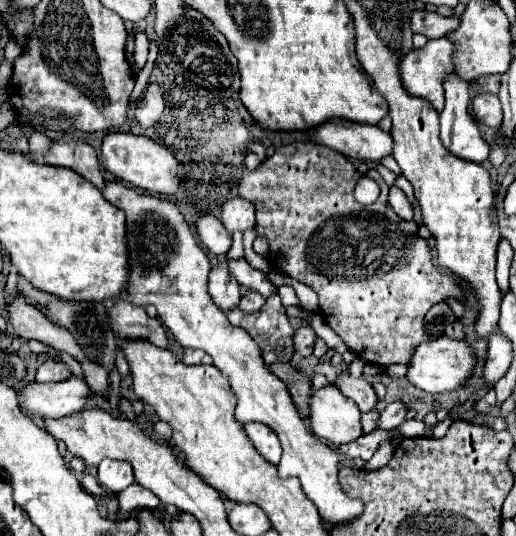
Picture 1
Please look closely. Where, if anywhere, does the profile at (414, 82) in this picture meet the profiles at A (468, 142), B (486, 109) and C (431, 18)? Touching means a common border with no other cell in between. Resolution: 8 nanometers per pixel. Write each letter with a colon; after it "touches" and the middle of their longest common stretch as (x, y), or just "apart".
A: touches (443, 89)
B: apart
C: touches (437, 37)

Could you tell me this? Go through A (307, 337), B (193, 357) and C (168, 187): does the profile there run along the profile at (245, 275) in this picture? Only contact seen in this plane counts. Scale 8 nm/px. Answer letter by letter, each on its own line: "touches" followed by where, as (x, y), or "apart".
A: apart
B: apart
C: apart

